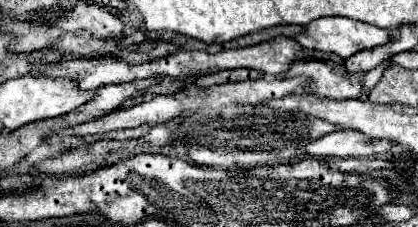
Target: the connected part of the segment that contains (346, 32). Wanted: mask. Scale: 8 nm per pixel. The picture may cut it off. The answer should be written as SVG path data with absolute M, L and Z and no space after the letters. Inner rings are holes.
M324 17L312 21L306 31L294 39L306 49L328 51L348 59L358 51L384 45L384 41L390 39L390 31L346 17Z

